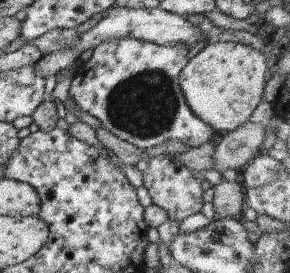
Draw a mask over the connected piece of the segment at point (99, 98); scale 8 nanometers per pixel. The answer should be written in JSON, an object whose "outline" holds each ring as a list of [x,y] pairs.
{"outline":[[[132,37],[119,38],[100,43],[89,52],[89,60],[75,68],[69,93],[80,109],[99,119],[101,125],[120,140],[128,141],[139,149],[146,151],[163,142],[187,142],[191,147],[198,147],[210,142],[216,133],[209,124],[205,124],[194,112],[183,96],[179,84],[179,75],[187,64],[188,48],[183,44],[161,46]]]}

